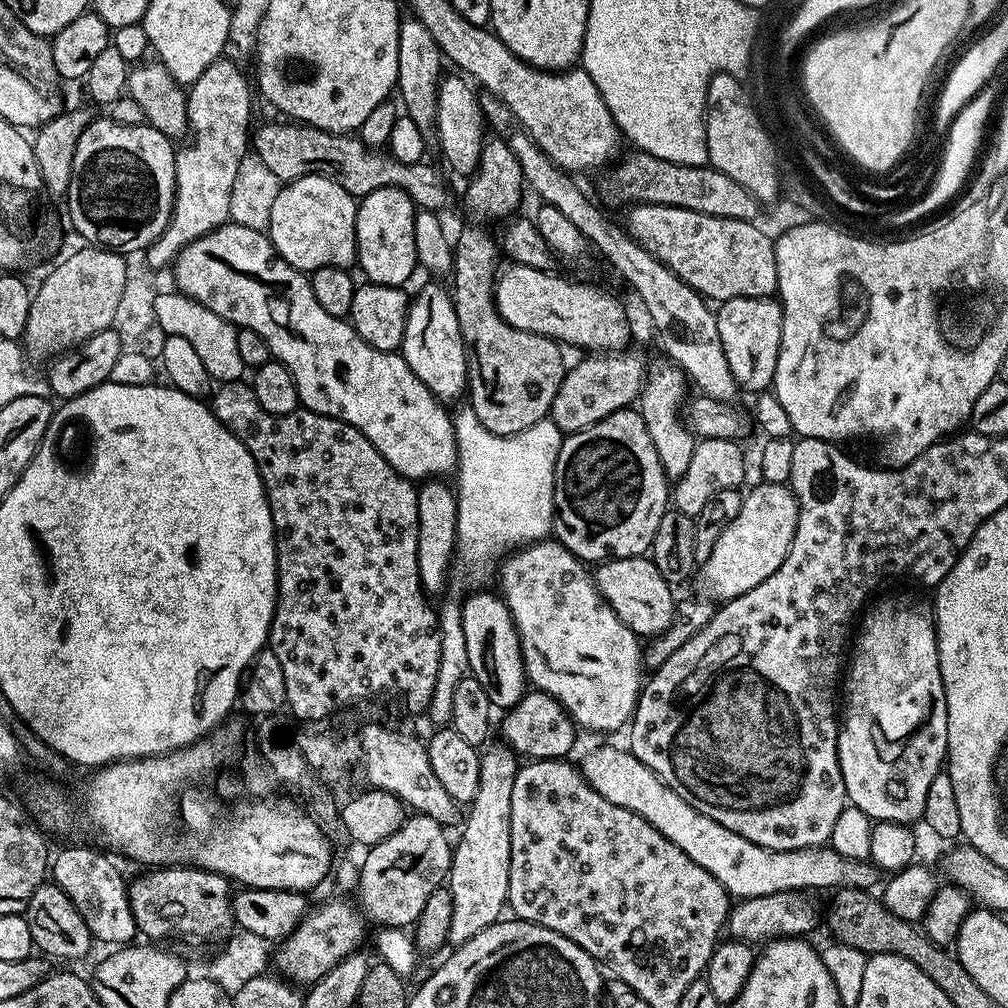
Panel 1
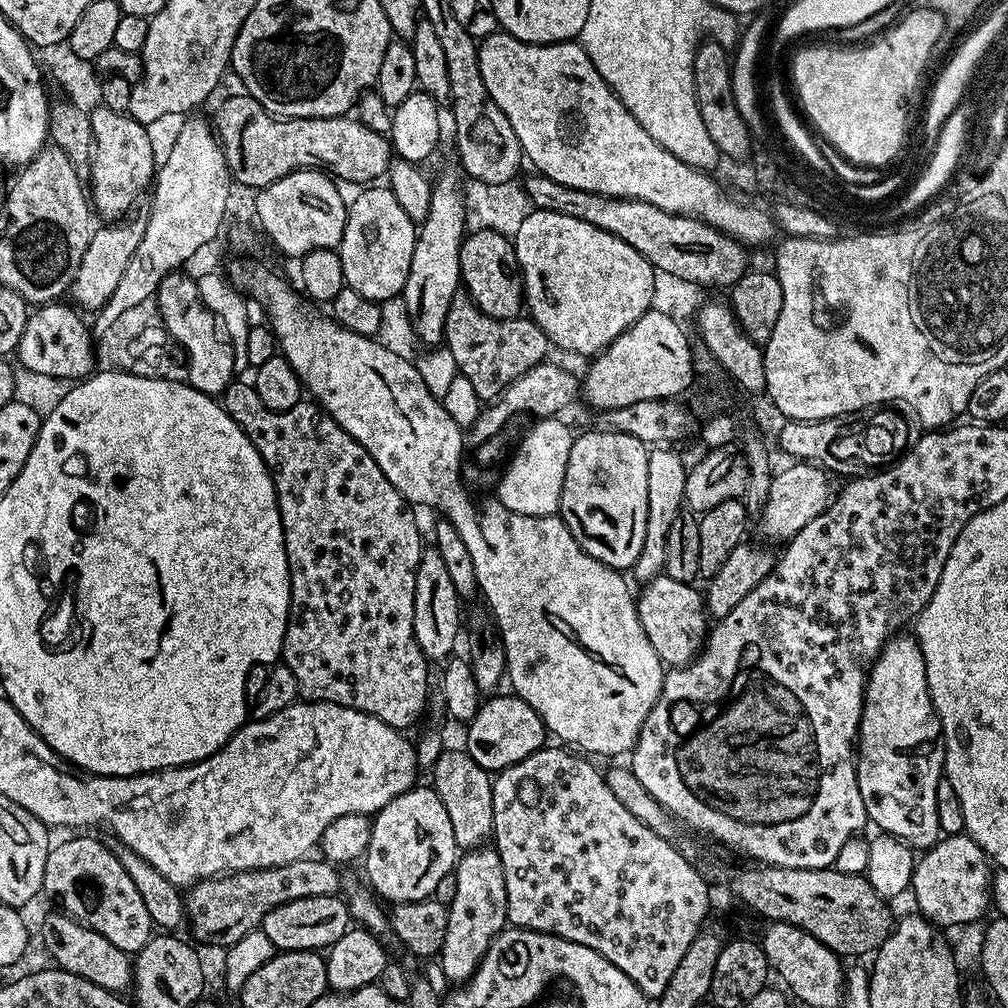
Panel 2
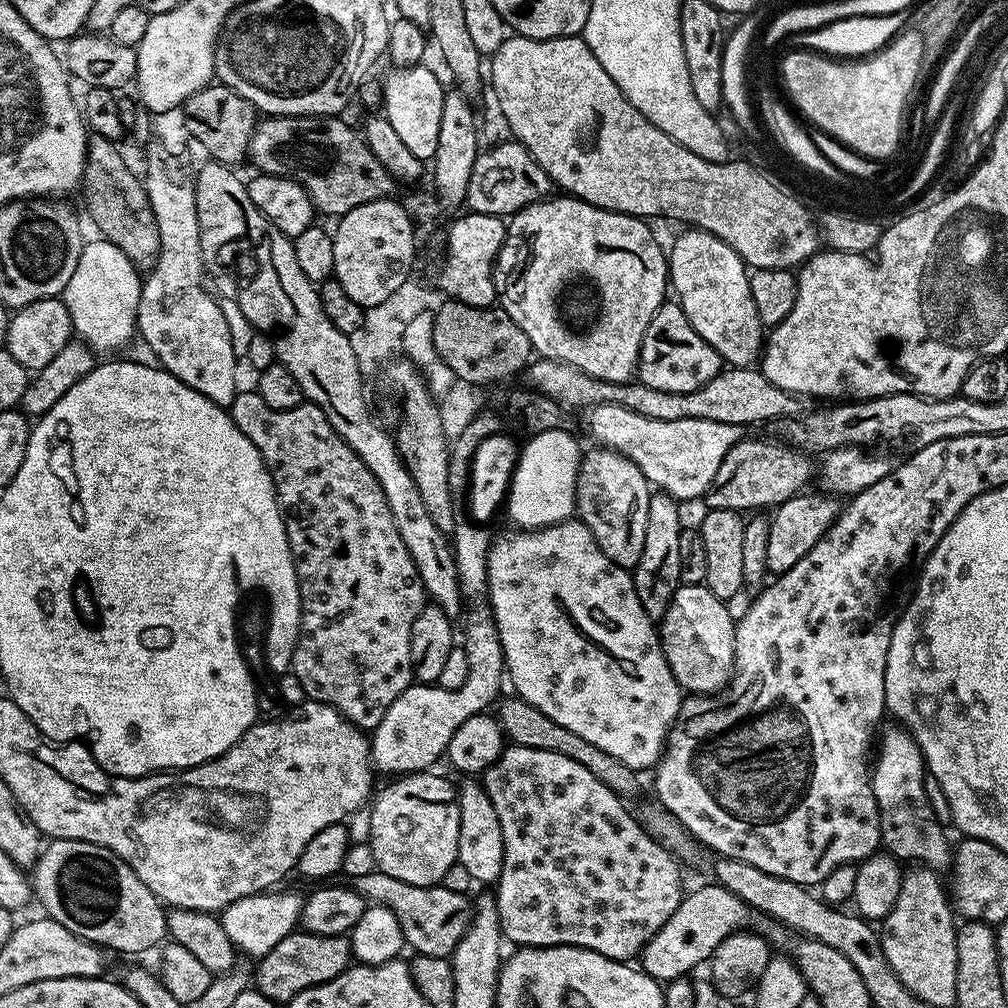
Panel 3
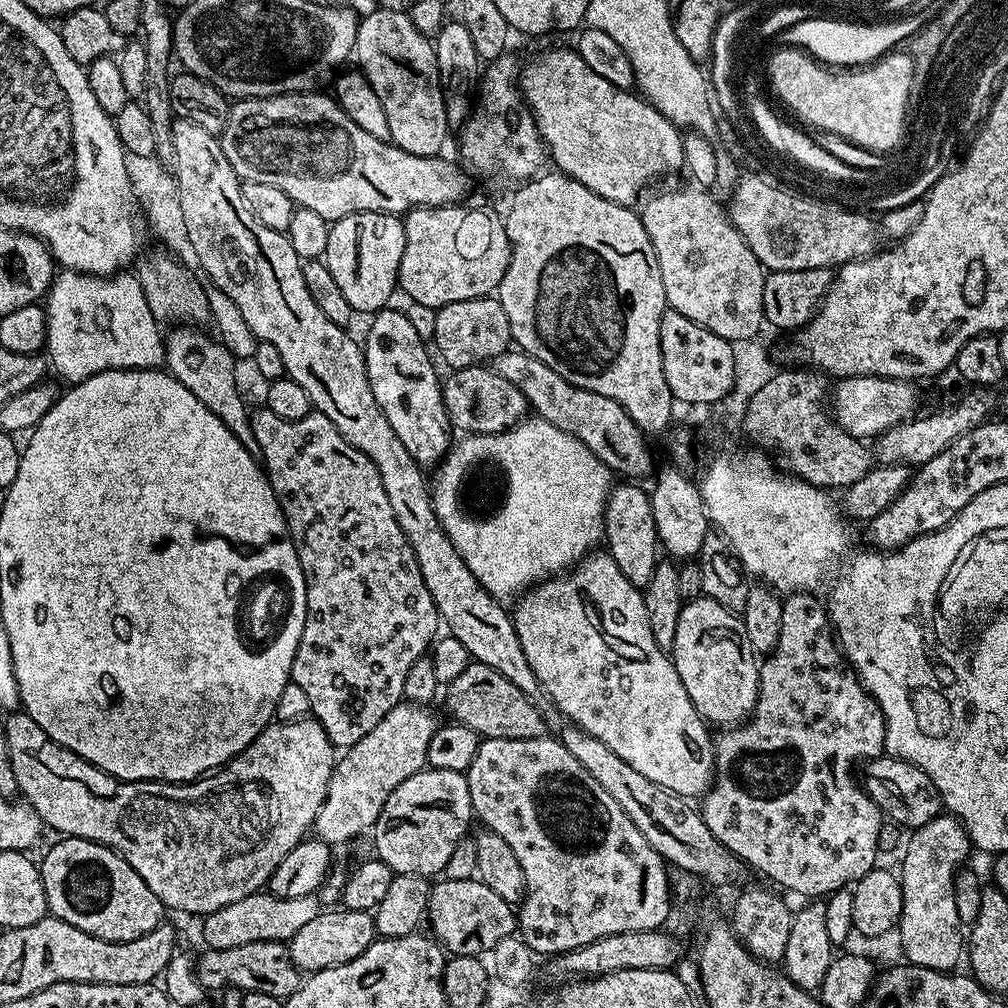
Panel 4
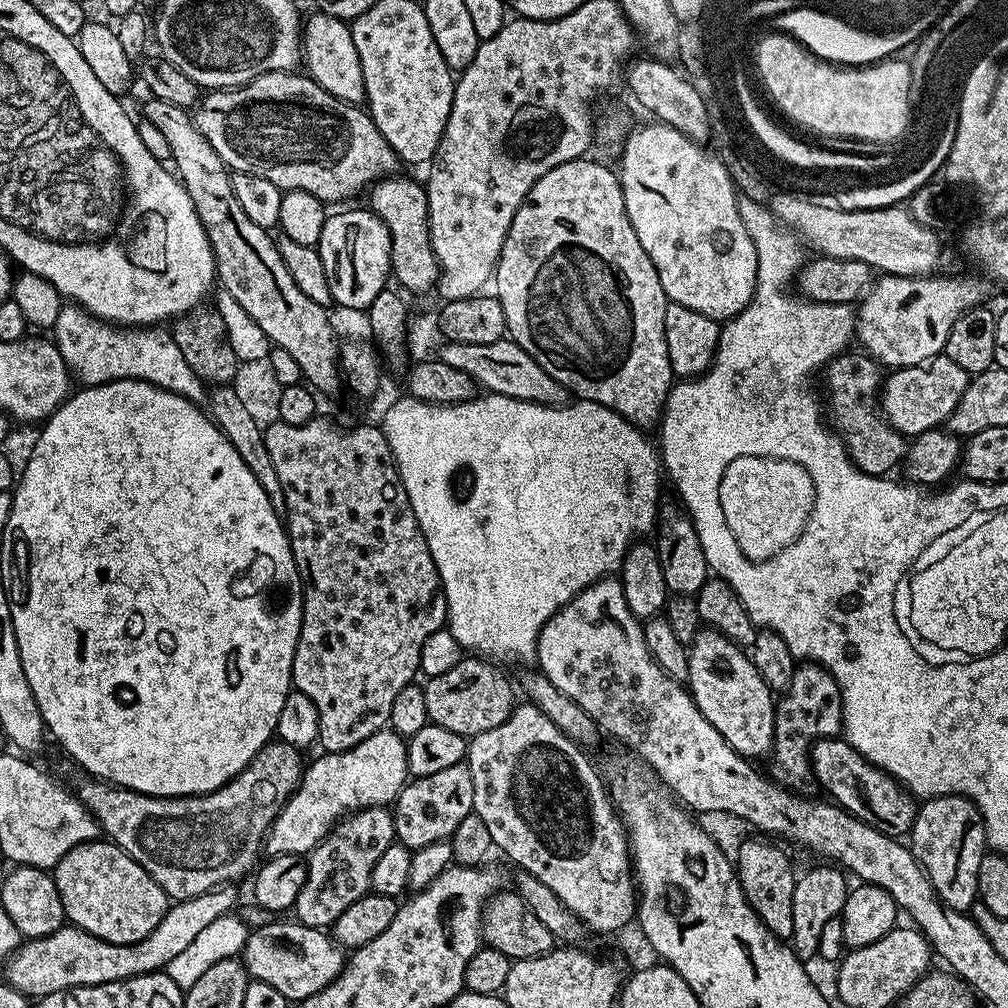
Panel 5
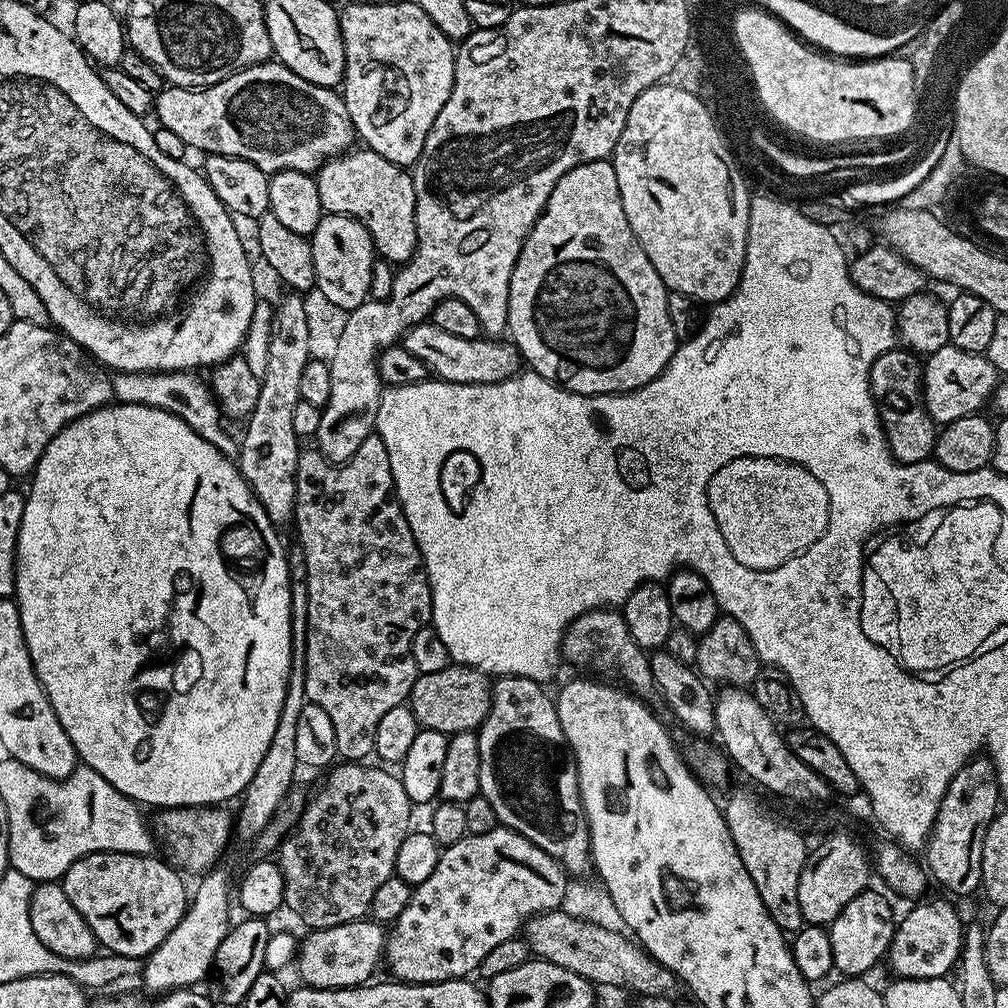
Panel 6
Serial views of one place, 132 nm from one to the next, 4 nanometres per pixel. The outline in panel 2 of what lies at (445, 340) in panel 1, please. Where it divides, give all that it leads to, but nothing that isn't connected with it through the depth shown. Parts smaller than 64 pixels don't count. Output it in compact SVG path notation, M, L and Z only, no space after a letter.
M444 172L440 177L435 177L430 194L430 210L426 218L419 221L414 258L410 258L410 274L402 293L406 310L412 319L415 339L420 344L426 344L424 346L436 346L443 341L450 302L462 288L460 245L466 235L463 206L465 181L461 173L456 172Z

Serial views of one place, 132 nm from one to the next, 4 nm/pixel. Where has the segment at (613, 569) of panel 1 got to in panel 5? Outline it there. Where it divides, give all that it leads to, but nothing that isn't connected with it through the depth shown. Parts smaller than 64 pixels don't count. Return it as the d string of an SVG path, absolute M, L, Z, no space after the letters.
M700 630L688 648L690 670L686 687L698 710L726 738L739 756L767 757L772 751L776 705L774 693L758 674L751 655L715 630Z

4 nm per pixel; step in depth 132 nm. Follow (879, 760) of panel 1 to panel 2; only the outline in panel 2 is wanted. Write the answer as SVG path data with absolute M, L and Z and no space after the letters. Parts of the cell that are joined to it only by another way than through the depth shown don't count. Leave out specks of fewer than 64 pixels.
M893 634L888 637L876 661L869 667L868 682L864 685L864 709L860 715L860 731L858 733L858 755L856 761L856 777L858 778L858 794L862 794L862 802L866 806L866 814L873 825L877 824L881 833L896 836L904 840L913 850L927 850L941 839L942 833L938 822L938 782L944 776L944 742L940 730L940 719L932 705L930 690L926 682L926 664L922 658L920 644L915 635Z

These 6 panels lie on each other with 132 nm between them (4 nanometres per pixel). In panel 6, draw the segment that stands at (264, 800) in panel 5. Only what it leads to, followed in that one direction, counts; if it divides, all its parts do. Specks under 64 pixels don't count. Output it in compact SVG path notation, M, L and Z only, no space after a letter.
M201 806L198 808L165 808L155 813L156 817L151 817L150 827L154 833L155 839L164 847L163 855L177 869L183 870L185 873L196 872L195 874L203 874L217 863L216 860L224 852L224 847L231 841L234 836L234 820L231 815L224 813L225 809L220 806Z

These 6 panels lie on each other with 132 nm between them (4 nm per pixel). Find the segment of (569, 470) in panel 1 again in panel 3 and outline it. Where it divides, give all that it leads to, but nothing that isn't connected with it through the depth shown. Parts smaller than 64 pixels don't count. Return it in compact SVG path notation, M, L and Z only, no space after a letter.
M596 446L593 449L593 452L585 451L580 461L576 479L575 515L588 527L590 534L594 534L606 558L631 570L642 554L642 542L646 542L650 485L642 470L638 470L630 458L619 456L610 448Z

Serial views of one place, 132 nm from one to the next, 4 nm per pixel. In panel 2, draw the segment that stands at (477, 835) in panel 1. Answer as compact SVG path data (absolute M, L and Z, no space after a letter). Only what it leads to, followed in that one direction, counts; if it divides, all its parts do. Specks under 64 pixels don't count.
M481 846L465 851L457 859L454 875L456 893L452 903L447 905L446 938L442 938L438 961L441 974L453 980L453 985L460 986L471 980L490 942L499 932L504 931L508 924L508 907L506 878L502 874L502 862L495 847Z

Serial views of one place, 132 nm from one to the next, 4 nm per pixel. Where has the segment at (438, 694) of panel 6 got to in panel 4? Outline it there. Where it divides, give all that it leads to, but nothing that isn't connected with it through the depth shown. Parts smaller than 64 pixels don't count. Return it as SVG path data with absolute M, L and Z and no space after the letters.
M469 662L458 678L446 685L445 692L448 693L444 696L444 704L452 715L449 717L474 730L481 738L538 738L545 735L544 715L536 709L534 702L530 702L510 678L502 678L502 674L490 670L490 666Z

